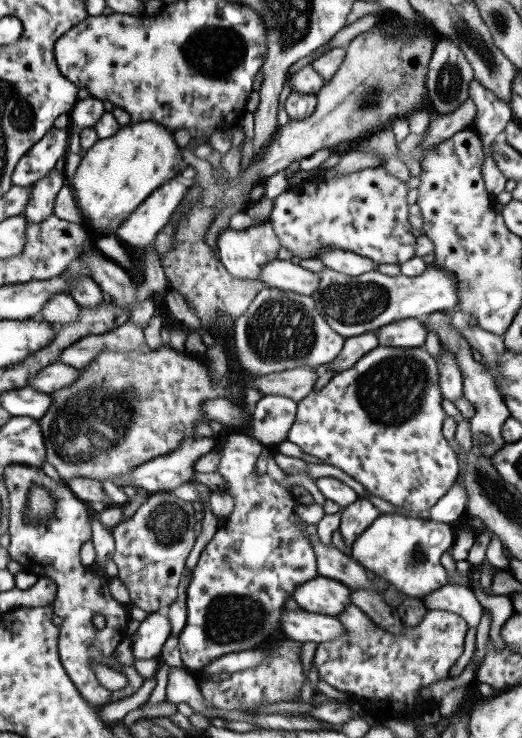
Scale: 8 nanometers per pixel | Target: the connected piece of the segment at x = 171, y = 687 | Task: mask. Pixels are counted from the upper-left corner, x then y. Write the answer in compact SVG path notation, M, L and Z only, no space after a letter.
M170 667L165 685L165 701L167 703L187 703L190 712L198 712L209 718L208 705L201 698L196 680L184 669Z

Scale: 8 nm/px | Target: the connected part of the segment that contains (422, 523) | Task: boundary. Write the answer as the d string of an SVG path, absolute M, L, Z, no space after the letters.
M382 513L351 544L351 559L366 571L387 580L392 588L407 597L420 597L449 585L449 574L439 563L440 556L451 547L454 527L449 524Z

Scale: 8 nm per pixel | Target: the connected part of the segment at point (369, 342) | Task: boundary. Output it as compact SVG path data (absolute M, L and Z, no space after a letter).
M375 330L367 331L357 336L347 337L343 343L343 348L331 362L323 364L320 367L315 367L317 376L319 376L319 372L325 371L325 369L331 369L333 374L337 373L337 371L347 369L353 366L359 357L377 346L379 346L379 343L377 343Z

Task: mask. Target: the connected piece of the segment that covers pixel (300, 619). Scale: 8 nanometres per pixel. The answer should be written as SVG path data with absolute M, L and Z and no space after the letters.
M283 609L279 615L279 633L299 643L322 643L345 633L343 624L336 617L307 612L303 609Z

